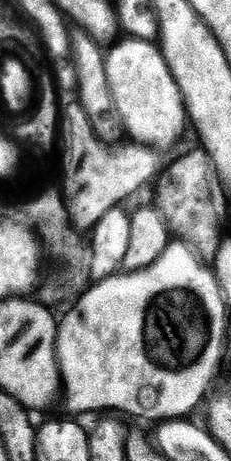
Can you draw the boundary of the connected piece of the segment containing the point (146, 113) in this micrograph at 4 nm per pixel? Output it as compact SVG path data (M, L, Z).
M125 37L108 48L105 63L107 81L124 130L130 136L133 134L138 144L147 147L162 149L175 146L185 127L187 131L185 98L181 96L177 79L161 54L160 46L153 41Z

